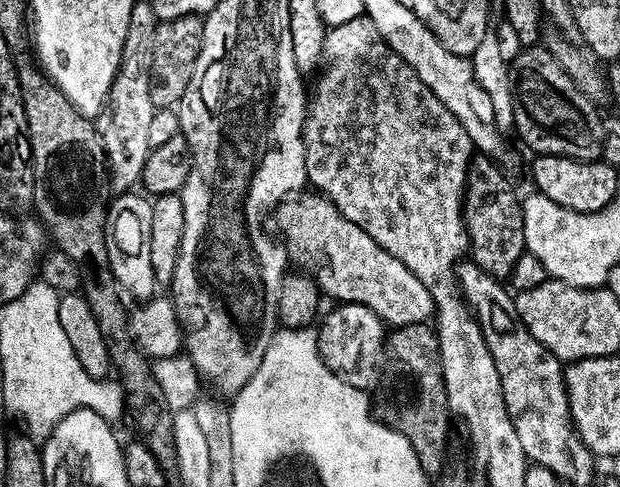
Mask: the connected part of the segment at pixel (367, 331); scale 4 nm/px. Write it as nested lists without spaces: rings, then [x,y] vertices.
[[[342,303],[334,306],[334,311],[326,310],[323,318],[320,320],[321,327],[316,328],[317,332],[317,348],[321,354],[322,361],[327,365],[327,369],[331,369],[337,376],[347,385],[351,385],[355,389],[369,393],[378,386],[379,368],[383,363],[383,348],[387,340],[386,324],[381,322],[374,311],[367,309],[358,303]]]

